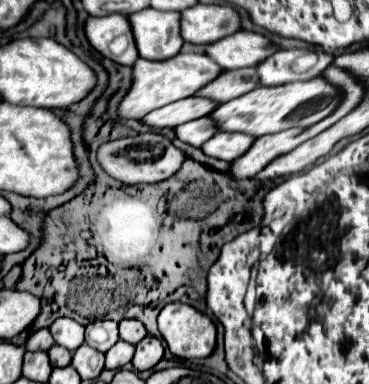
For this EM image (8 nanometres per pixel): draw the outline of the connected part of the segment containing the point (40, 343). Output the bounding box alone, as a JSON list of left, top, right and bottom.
[24,329,54,351]

